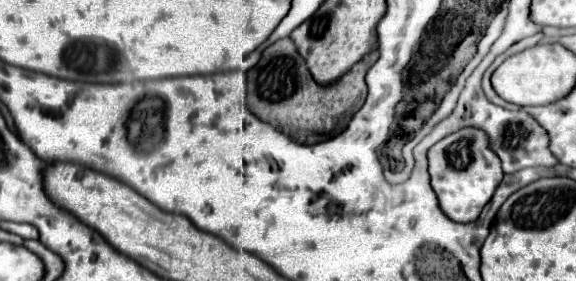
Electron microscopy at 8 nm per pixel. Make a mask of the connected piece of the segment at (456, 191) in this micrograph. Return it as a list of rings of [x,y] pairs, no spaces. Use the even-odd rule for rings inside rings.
[[[460,129],[460,133],[452,133],[438,141],[428,151],[428,163],[430,183],[438,197],[438,205],[444,215],[456,223],[476,221],[504,177],[500,159],[490,149],[486,133],[480,129]]]

